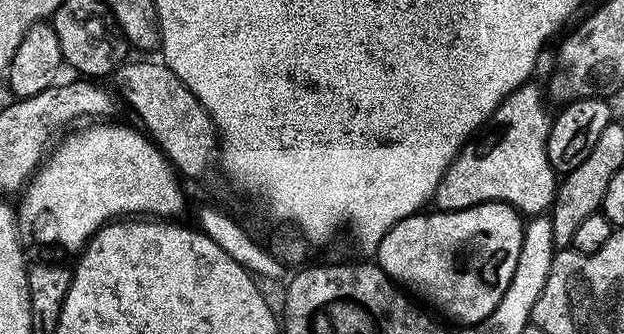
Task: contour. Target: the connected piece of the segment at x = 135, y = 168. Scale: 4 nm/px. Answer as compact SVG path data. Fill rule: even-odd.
M96 121L80 129L85 131L77 130L72 133L77 135L69 134L59 144L61 147L57 151L55 148L47 156L46 162L22 192L24 200L20 207L18 203L21 232L27 238L29 235L36 243L57 243L58 246L76 253L87 247L89 239L104 224L121 217L179 216L176 214L184 207L184 191L180 188L181 180L177 172L151 138L143 130L133 127L119 127L116 121Z

